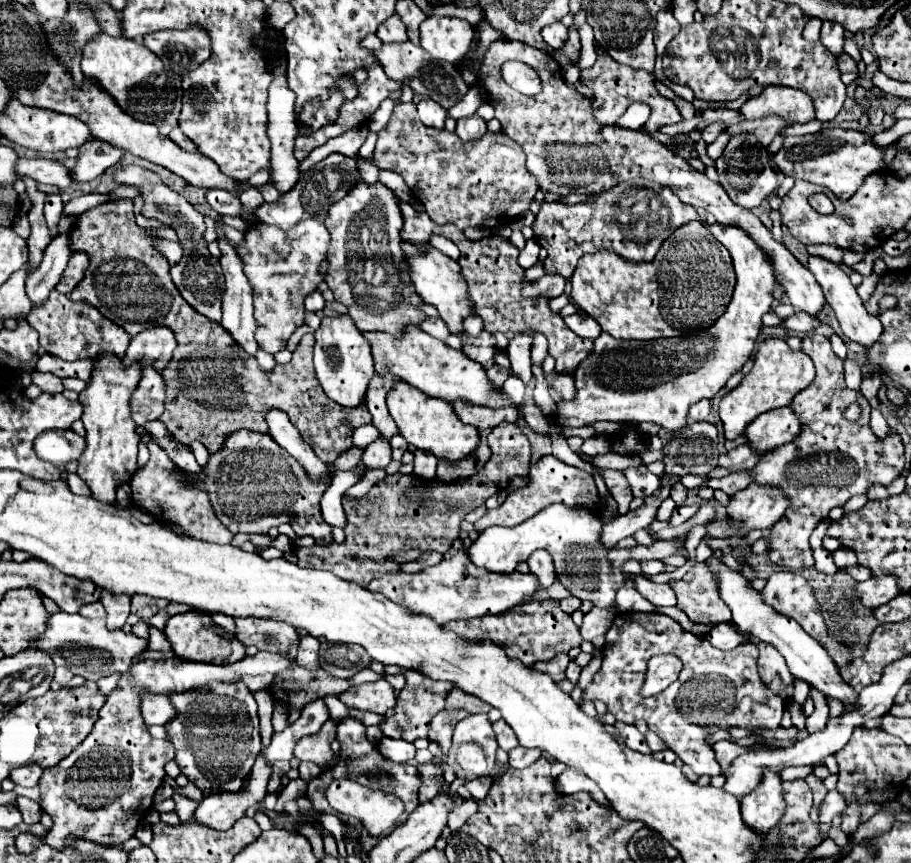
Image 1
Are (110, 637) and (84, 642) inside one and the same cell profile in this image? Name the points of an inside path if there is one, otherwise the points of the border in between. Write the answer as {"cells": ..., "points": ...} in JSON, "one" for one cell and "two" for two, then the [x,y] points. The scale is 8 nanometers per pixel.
{"cells":"one","points":[[97,640]]}

